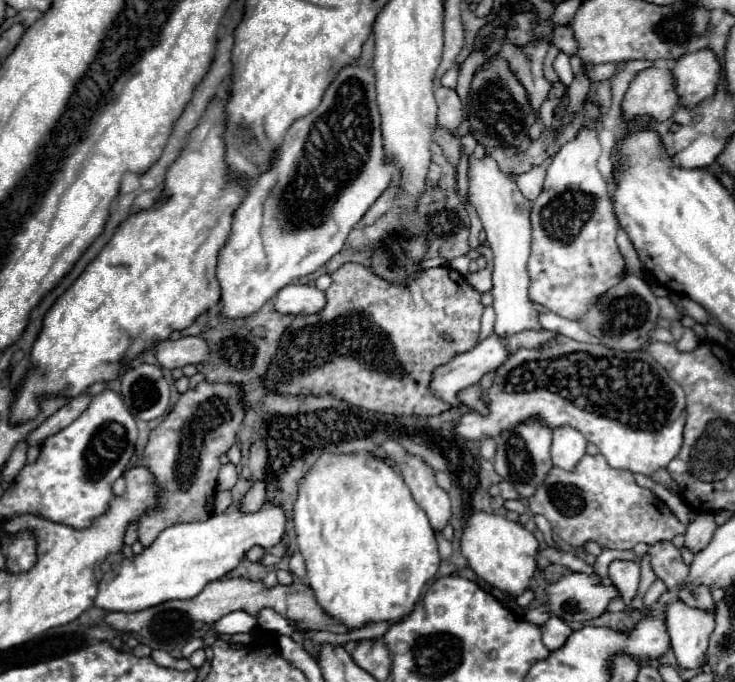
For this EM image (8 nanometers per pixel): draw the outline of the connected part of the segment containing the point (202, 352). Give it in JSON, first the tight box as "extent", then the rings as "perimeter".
{"extent":[155,337,209,369],"perimeter":[[[181,337],[179,341],[159,341],[155,345],[155,355],[165,369],[185,367],[185,365],[199,365],[209,359],[209,347],[203,337]]]}

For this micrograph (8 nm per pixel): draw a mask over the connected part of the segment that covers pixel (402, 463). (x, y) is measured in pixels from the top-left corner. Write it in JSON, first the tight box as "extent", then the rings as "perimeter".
{"extent":[381,441,451,531],"perimeter":[[[395,441],[383,443],[381,449],[391,459],[395,459],[397,469],[401,471],[405,483],[409,485],[415,501],[423,507],[423,511],[427,511],[431,527],[435,531],[441,531],[451,519],[451,503],[447,491],[435,483],[433,469],[421,457],[407,453]]]}

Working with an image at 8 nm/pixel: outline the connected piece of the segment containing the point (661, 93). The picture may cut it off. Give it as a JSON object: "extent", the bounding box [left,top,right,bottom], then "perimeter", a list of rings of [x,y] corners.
{"extent":[623,67,679,121],"perimeter":[[[649,67],[637,73],[625,99],[623,115],[633,119],[637,115],[651,115],[657,121],[669,119],[679,107],[679,95],[675,91],[675,79],[671,69]]]}

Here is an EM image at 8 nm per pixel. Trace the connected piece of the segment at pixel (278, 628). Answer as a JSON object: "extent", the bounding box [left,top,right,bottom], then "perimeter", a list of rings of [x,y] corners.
{"extent":[257,609,297,635],"perimeter":[[[271,609],[259,611],[257,623],[259,623],[261,629],[271,631],[271,633],[277,633],[277,635],[291,635],[291,633],[297,631],[295,627],[291,627],[285,619],[281,619],[281,617],[279,617],[275,611],[271,611]]]}

